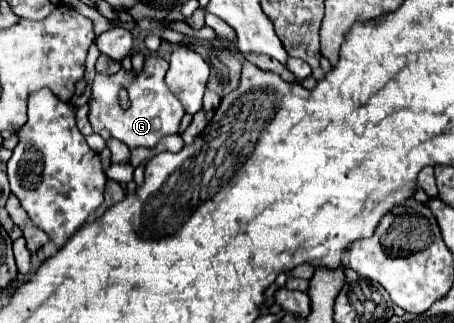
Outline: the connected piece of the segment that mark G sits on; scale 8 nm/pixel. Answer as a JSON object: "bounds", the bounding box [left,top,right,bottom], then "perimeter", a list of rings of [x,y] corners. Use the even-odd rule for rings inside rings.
{"bounds":[89,55,185,149],"perimeter":[[[149,55],[145,59],[143,71],[137,77],[133,77],[133,73],[125,73],[123,69],[117,75],[95,75],[93,93],[89,99],[89,121],[93,125],[93,131],[99,133],[101,129],[107,129],[111,137],[123,141],[129,149],[135,147],[153,149],[161,137],[179,133],[185,109],[181,101],[177,101],[177,97],[165,85],[167,67],[169,63],[165,59]],[[121,89],[127,89],[129,93],[131,107],[127,111],[123,111],[117,103],[117,95]]]}

